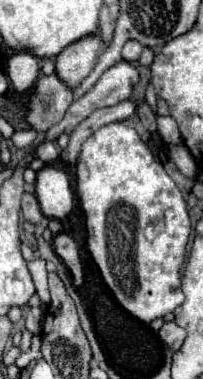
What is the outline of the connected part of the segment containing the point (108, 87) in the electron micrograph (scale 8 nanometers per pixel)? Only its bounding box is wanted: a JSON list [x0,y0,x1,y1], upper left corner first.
[45,61,139,141]

